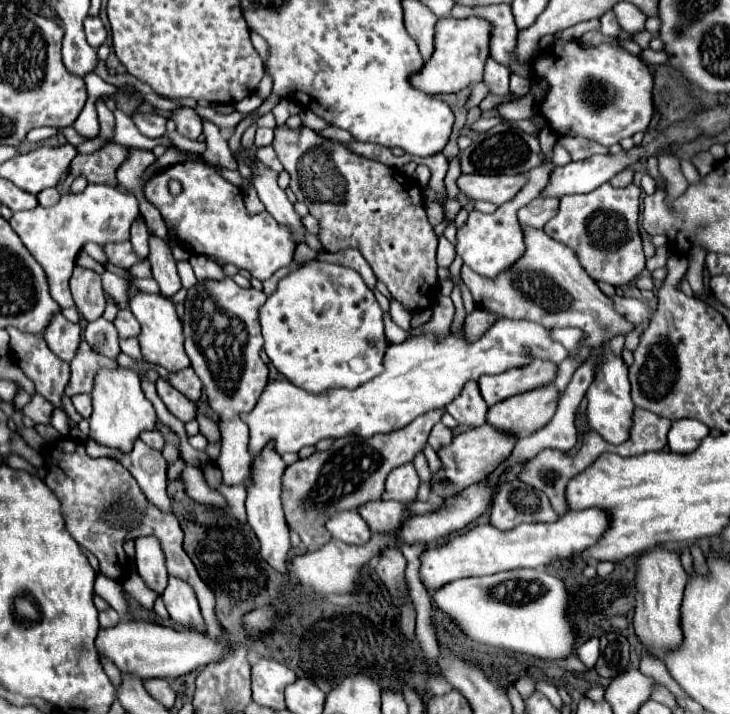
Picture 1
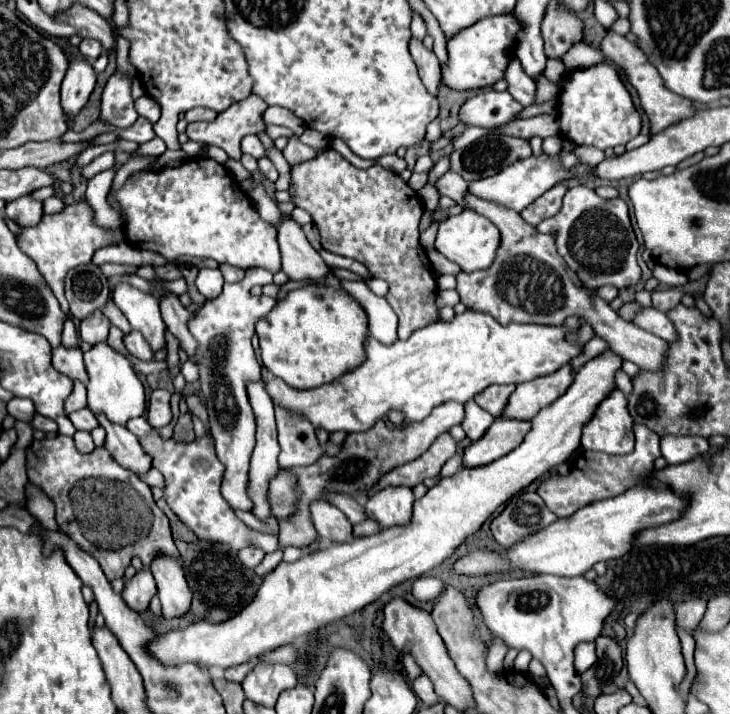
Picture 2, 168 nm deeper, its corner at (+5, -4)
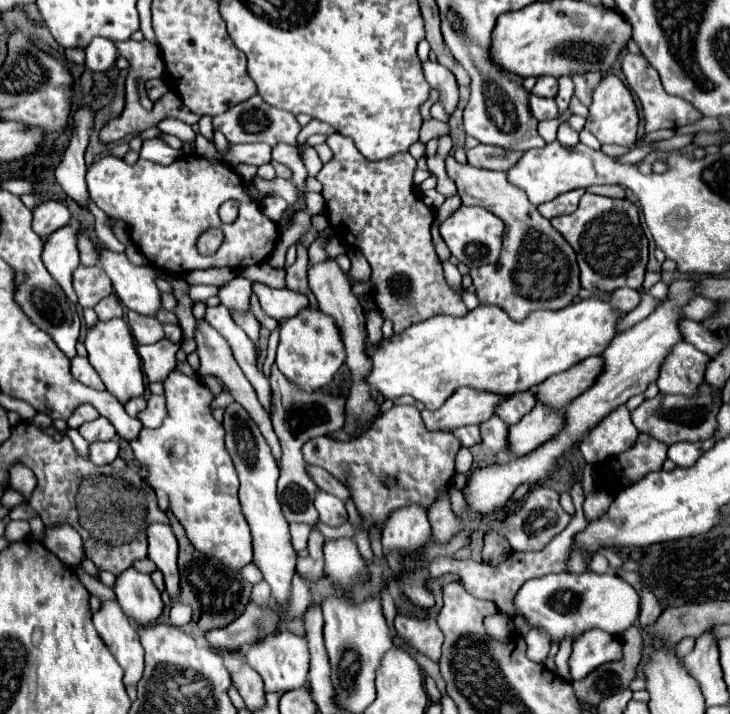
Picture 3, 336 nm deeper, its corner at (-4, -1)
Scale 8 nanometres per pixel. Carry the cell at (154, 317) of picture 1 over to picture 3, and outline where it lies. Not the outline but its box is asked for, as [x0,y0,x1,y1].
[98,249,162,317]

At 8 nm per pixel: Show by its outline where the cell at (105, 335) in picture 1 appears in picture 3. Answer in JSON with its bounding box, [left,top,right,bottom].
[94,293,124,321]

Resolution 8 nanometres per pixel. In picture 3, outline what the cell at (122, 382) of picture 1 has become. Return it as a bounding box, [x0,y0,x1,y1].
[84,319,146,405]

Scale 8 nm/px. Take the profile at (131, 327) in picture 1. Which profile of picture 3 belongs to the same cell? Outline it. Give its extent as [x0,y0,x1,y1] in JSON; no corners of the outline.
[138,339,180,383]

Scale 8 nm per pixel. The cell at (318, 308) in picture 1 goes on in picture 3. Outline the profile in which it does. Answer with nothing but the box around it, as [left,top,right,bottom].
[276,307,346,391]

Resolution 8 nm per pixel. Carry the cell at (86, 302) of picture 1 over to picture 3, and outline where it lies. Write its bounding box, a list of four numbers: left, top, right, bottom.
[74,265,114,309]

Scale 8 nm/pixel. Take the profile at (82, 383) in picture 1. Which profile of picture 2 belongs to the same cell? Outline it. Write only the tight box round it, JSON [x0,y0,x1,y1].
[65,382,87,414]

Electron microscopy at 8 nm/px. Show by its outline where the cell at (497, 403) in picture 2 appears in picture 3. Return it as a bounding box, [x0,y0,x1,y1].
[496,391,536,425]

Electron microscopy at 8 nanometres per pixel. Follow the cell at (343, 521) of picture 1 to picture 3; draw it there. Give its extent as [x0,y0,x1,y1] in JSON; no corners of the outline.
[314,491,348,527]

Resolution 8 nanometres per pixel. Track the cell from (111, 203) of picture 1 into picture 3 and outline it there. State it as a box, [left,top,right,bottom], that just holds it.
[42,225,80,303]

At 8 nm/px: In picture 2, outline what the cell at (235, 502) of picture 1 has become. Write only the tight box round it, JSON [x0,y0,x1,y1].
[237,546,263,568]

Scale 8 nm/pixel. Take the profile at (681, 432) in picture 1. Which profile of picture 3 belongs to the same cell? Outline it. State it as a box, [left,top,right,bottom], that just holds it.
[668,439,714,467]

